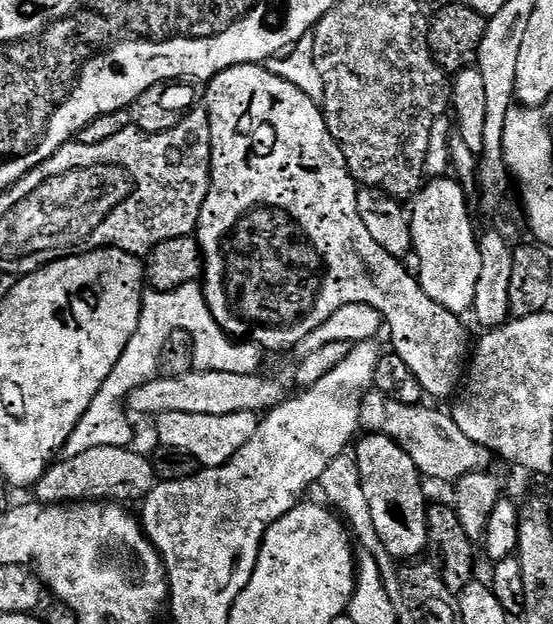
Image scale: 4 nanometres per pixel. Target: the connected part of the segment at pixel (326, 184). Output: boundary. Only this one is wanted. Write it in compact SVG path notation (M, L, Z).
M244 64L235 66L220 72L218 76L208 81L209 105L207 111L211 122L211 170L213 179L209 182L209 193L203 202L203 210L199 214L197 223L196 238L197 245L201 248L201 258L203 261L203 287L205 290L205 301L219 326L224 332L229 333L234 338L248 338L252 343L260 346L266 353L285 352L296 349L297 345L303 342L313 330L319 330L335 310L343 306L352 304L369 304L378 309L387 321L387 332L395 339L401 340L399 353L406 363L407 370L413 378L417 379L426 397L434 396L437 400L445 400L449 395L456 393L462 387L463 377L467 372L467 357L471 352L471 340L469 342L469 332L465 329L465 324L460 315L445 309L435 299L429 298L424 292L418 277L408 272L404 268L402 261L396 256L387 254L375 238L371 238L371 230L363 222L359 214L357 205L357 193L359 185L354 180L349 167L345 161L345 151L341 149L336 138L331 134L331 130L325 121L325 113L299 86L291 86L283 78L271 74L271 70L265 64Z

